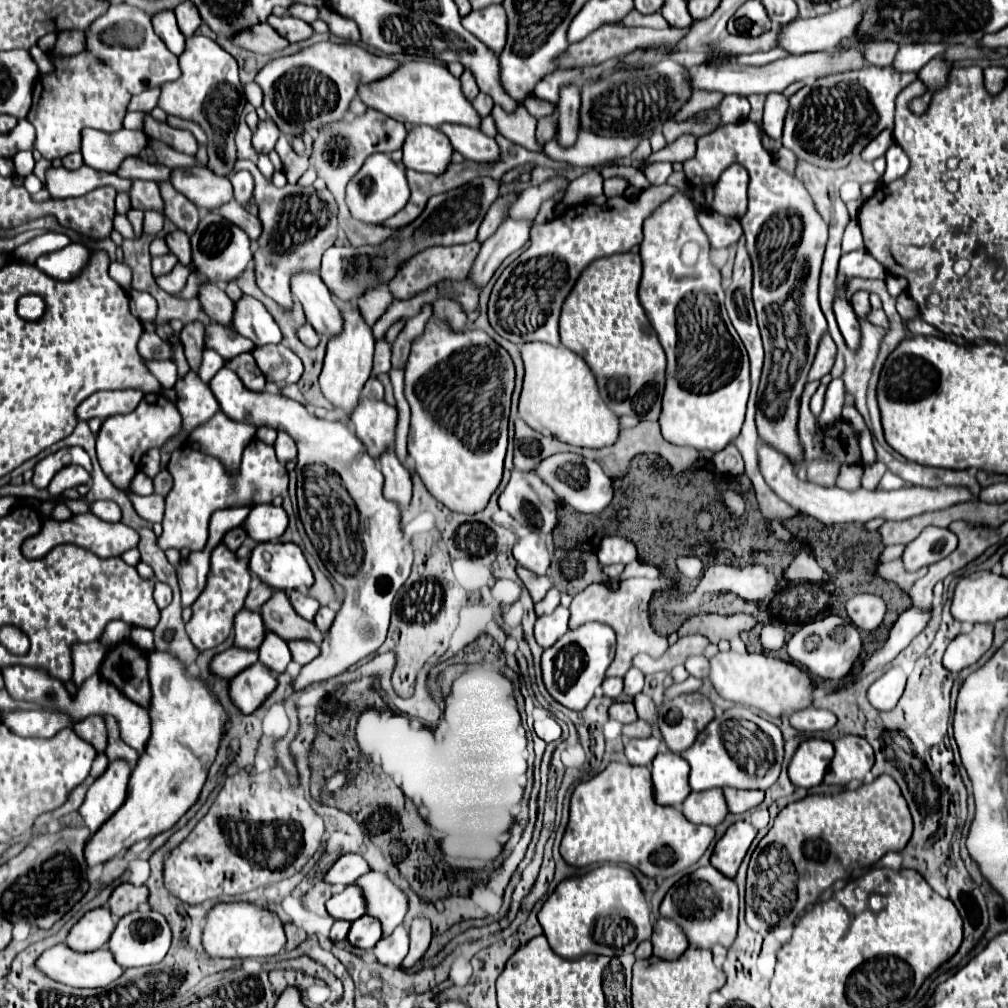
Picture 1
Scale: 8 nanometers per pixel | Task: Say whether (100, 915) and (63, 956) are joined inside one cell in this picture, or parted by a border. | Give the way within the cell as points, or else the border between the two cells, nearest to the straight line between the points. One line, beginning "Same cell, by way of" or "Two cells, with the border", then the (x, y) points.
Two cells, with the border (66, 943), (70, 948), (72, 948), (72, 950), (81, 953), (95, 952), (108, 947)

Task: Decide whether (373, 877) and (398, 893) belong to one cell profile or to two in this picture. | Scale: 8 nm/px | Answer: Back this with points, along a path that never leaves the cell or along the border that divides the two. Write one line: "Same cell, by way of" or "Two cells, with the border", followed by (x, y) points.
Same cell, by way of (386, 885)

